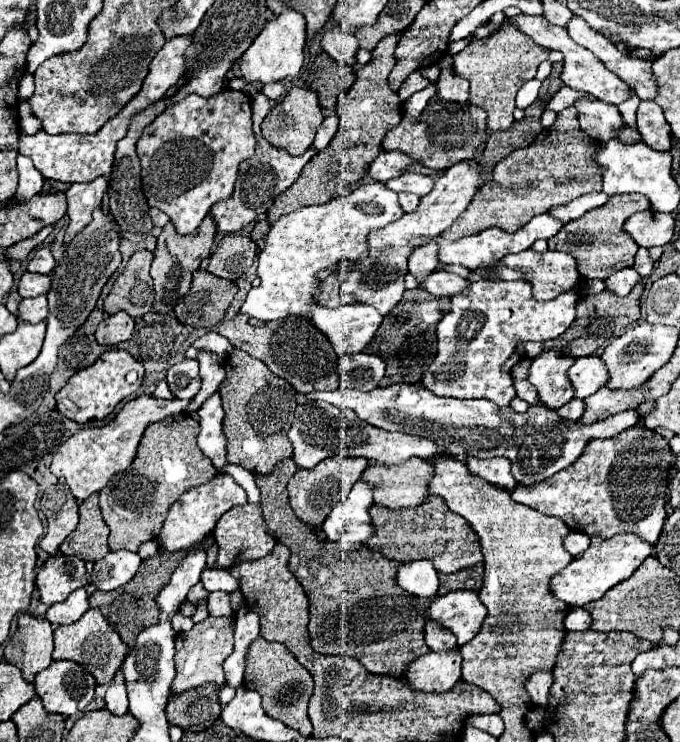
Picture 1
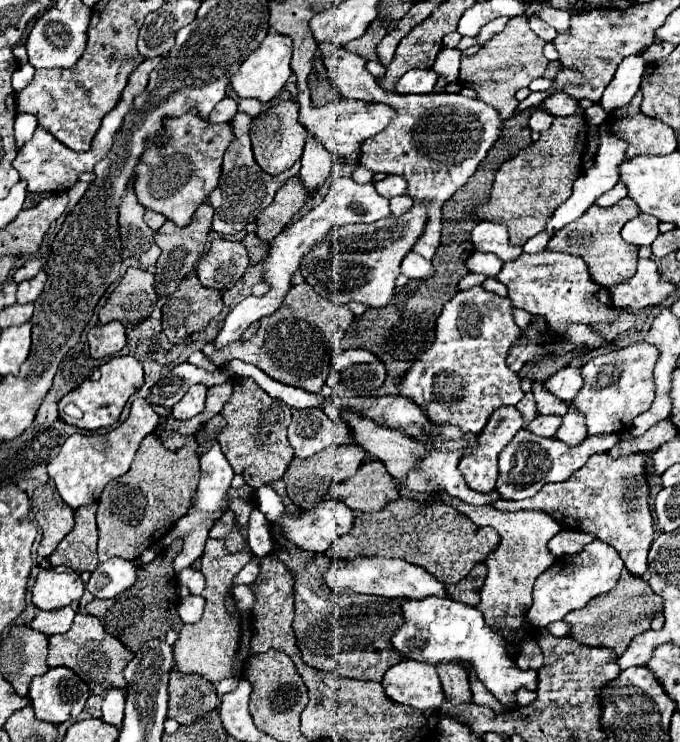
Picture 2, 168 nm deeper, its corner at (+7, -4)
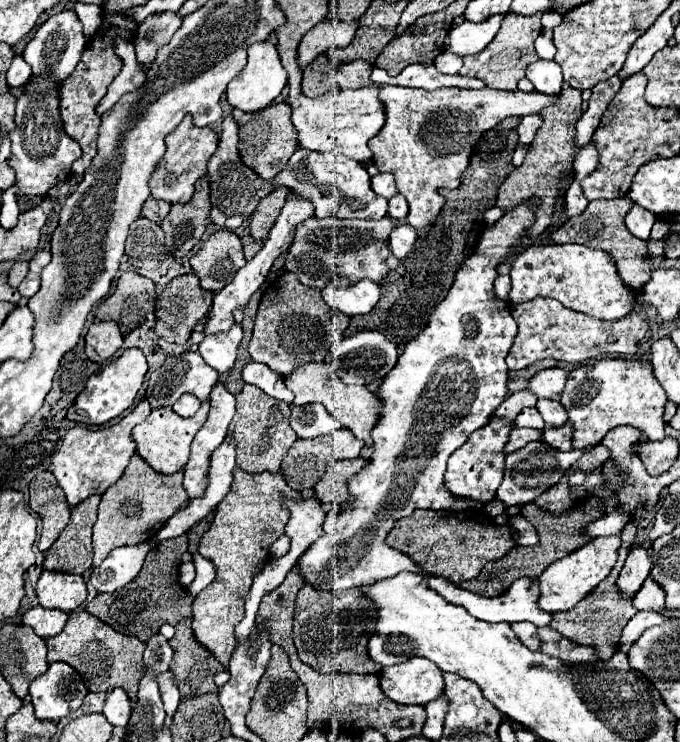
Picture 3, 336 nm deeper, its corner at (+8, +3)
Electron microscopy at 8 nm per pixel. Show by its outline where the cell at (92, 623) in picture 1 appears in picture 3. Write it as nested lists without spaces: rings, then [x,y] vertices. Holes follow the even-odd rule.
[[[75,610],[69,614],[69,620],[61,634],[55,638],[47,638],[47,660],[53,662],[67,662],[73,666],[85,680],[91,692],[109,692],[113,688],[123,688],[127,696],[135,702],[139,680],[143,678],[143,650],[145,644],[135,636],[125,636],[115,632],[111,626],[101,622],[99,618],[91,616],[85,610]]]

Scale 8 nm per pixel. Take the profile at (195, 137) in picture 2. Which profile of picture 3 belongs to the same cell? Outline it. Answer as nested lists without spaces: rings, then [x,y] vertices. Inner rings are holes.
[[[185,116],[181,124],[171,132],[167,138],[167,152],[163,160],[159,162],[159,168],[153,172],[153,178],[149,182],[151,186],[151,196],[155,200],[165,200],[165,202],[181,202],[185,204],[193,196],[193,186],[195,182],[205,176],[207,172],[207,160],[215,154],[217,150],[217,134],[211,128],[197,128],[193,124],[191,116]]]

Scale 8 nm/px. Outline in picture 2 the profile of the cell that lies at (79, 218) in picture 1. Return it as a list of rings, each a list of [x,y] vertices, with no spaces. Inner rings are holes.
[[[84,181],[76,183],[74,187],[70,187],[68,189],[68,197],[70,197],[70,205],[68,207],[76,207],[76,203],[80,203],[80,199],[84,197],[84,193],[86,193],[88,187],[90,187],[90,183],[84,183]]]

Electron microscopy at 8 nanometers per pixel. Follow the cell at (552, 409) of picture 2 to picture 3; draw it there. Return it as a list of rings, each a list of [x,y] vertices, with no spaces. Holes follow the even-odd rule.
[[[541,398],[537,402],[537,410],[541,412],[545,424],[551,426],[551,428],[561,428],[567,422],[567,412],[563,412],[559,400],[545,400],[545,398]]]

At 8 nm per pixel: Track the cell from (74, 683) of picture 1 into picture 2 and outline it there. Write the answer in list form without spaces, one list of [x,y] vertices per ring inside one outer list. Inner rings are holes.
[[[68,667],[48,669],[44,675],[34,677],[28,693],[36,717],[56,725],[76,717],[84,709],[88,695],[88,685]]]

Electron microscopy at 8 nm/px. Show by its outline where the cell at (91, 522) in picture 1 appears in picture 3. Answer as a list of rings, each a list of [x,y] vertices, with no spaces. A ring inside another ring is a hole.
[[[91,496],[71,510],[71,520],[55,544],[47,550],[43,570],[83,574],[91,568],[91,528],[97,520],[97,506],[101,496]]]

